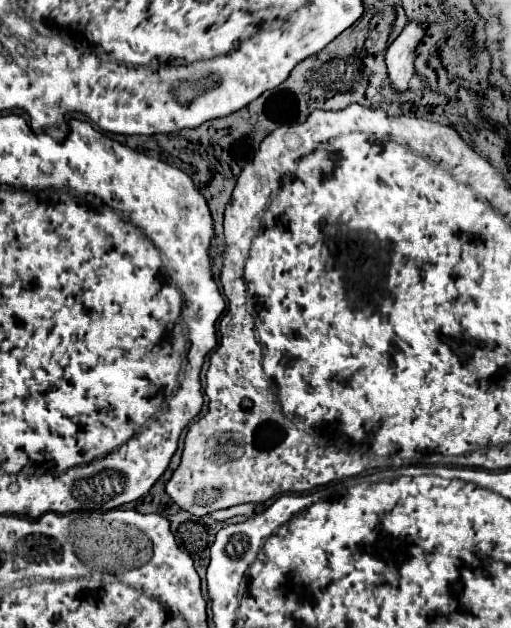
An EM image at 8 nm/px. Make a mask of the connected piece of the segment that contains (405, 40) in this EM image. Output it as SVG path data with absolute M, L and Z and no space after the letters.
M407 22L403 32L389 44L387 50L387 68L389 68L389 82L395 90L407 90L407 80L415 74L415 48L423 40L425 30L417 22Z

